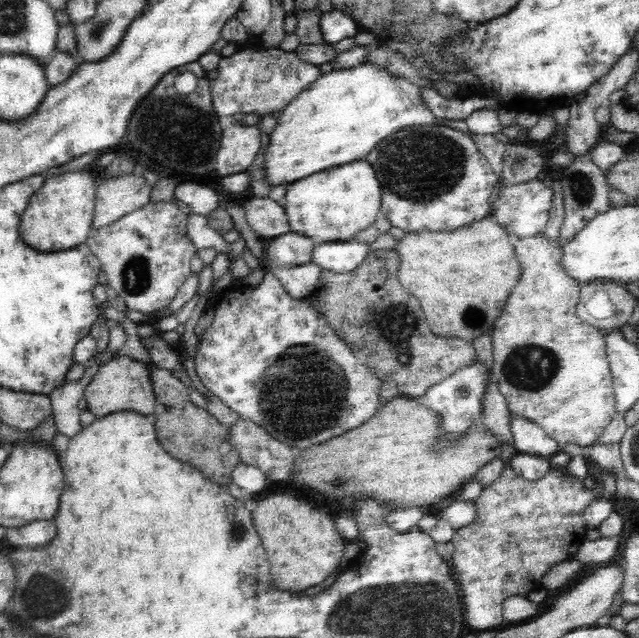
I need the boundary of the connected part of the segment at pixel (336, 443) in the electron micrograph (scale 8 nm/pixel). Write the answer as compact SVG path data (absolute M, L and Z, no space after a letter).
M394 397L392 400L387 401L386 404L379 407L374 413L374 416L368 418L366 424L362 424L362 426L358 426L358 428L350 430L350 432L344 432L342 436L334 436L332 440L326 440L326 442L322 442L322 444L314 444L314 446L310 446L310 448L304 448L300 455L295 458L294 466L292 466L294 467L294 482L306 484L306 486L310 486L310 488L314 488L314 490L320 490L320 494L324 494L326 498L338 500L338 502L342 502L342 500L346 500L346 498L350 498L350 501L352 499L376 499L384 508L394 508L395 510L408 508L408 506L423 507L439 503L440 500L457 494L464 484L468 484L468 482L475 478L475 474L482 468L482 465L486 464L486 462L490 462L490 460L494 460L496 456L500 456L502 444L482 422L473 424L468 432L465 432L465 435L461 436L462 440L457 440L457 443L454 444L454 448L446 448L446 452L430 452L430 446L434 444L434 440L438 440L438 424L442 424L442 420L438 420L438 416L434 416L434 413L430 412L430 409L428 409L424 403L418 402L416 397Z

